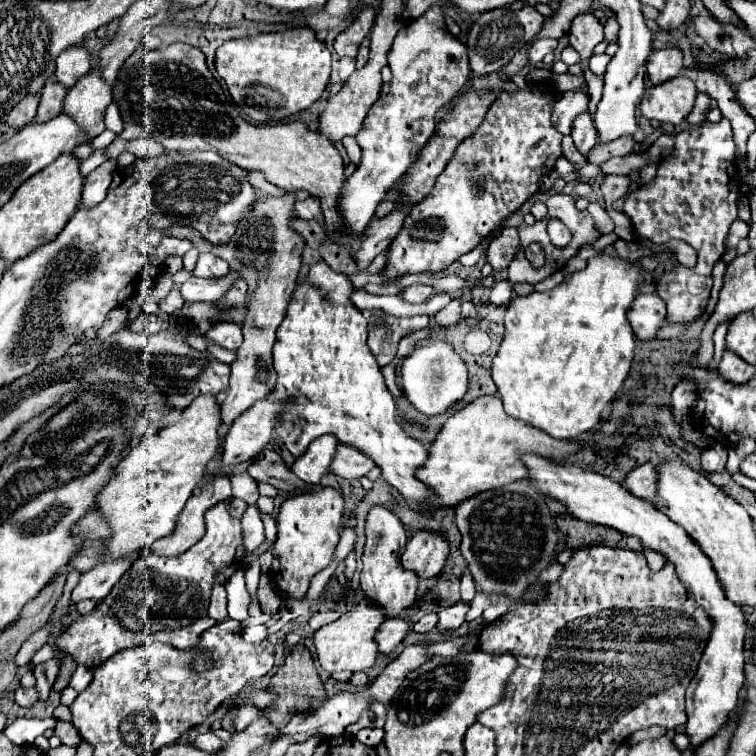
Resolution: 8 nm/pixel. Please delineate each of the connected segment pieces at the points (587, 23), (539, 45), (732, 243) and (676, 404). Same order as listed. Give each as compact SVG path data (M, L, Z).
M591 12L575 16L571 30L569 30L569 44L579 52L581 62L570 66L568 72L573 75L581 75L582 65L591 58L593 48L601 40L603 40L603 26Z
M543 38L543 40L537 40L531 44L531 50L529 50L529 64L535 66L539 64L549 52L553 52L557 48L557 40L555 38Z
M737 218L733 224L731 224L731 230L729 230L729 236L727 236L727 248L729 250L735 250L737 242L741 238L745 238L749 234L749 224L743 222L741 218Z
M679 380L673 394L671 394L671 410L675 414L675 420L681 424L681 416L689 412L695 406L697 394L695 394L695 382L691 380Z

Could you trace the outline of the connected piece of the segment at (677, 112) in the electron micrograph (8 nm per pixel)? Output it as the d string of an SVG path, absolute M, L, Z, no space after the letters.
M679 74L659 86L651 86L641 100L641 114L651 120L679 124L695 104L697 88L689 74Z

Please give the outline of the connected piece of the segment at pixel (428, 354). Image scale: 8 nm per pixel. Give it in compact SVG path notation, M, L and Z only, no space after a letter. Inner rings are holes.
M443 340L431 342L427 346L417 346L403 360L401 372L403 372L403 390L409 402L413 402L417 410L421 410L427 416L445 412L451 404L455 404L465 394L465 384L467 384L465 362Z

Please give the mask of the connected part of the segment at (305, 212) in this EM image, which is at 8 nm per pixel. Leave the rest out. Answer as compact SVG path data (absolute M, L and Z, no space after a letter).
M315 196L303 202L295 202L295 212L303 220L321 220L321 202Z

